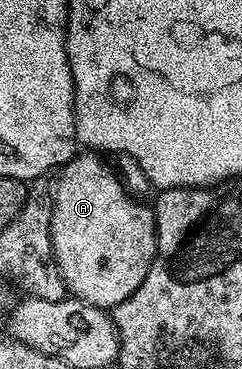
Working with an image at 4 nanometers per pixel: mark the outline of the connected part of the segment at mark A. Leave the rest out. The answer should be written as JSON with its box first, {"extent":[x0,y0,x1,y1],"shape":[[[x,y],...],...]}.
{"extent":[50,152,156,308],"shape":[[[80,152],[63,163],[56,190],[51,191],[50,240],[54,263],[60,270],[67,293],[91,306],[111,308],[129,298],[138,284],[146,280],[146,272],[150,272],[150,264],[156,255],[156,217],[151,205],[135,202],[124,191],[123,184],[100,157],[96,152]]]}

